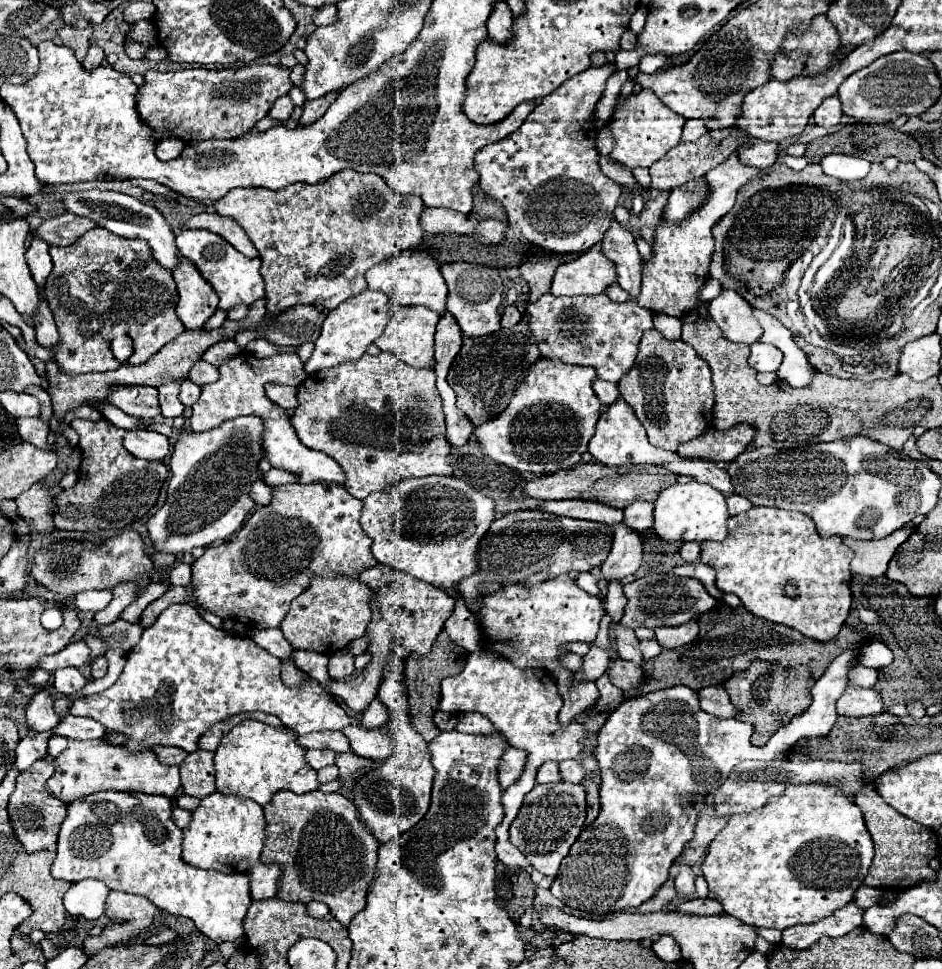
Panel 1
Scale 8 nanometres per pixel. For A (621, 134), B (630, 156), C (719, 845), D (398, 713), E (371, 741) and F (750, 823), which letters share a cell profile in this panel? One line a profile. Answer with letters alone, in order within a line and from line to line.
A B
C F
D
E

